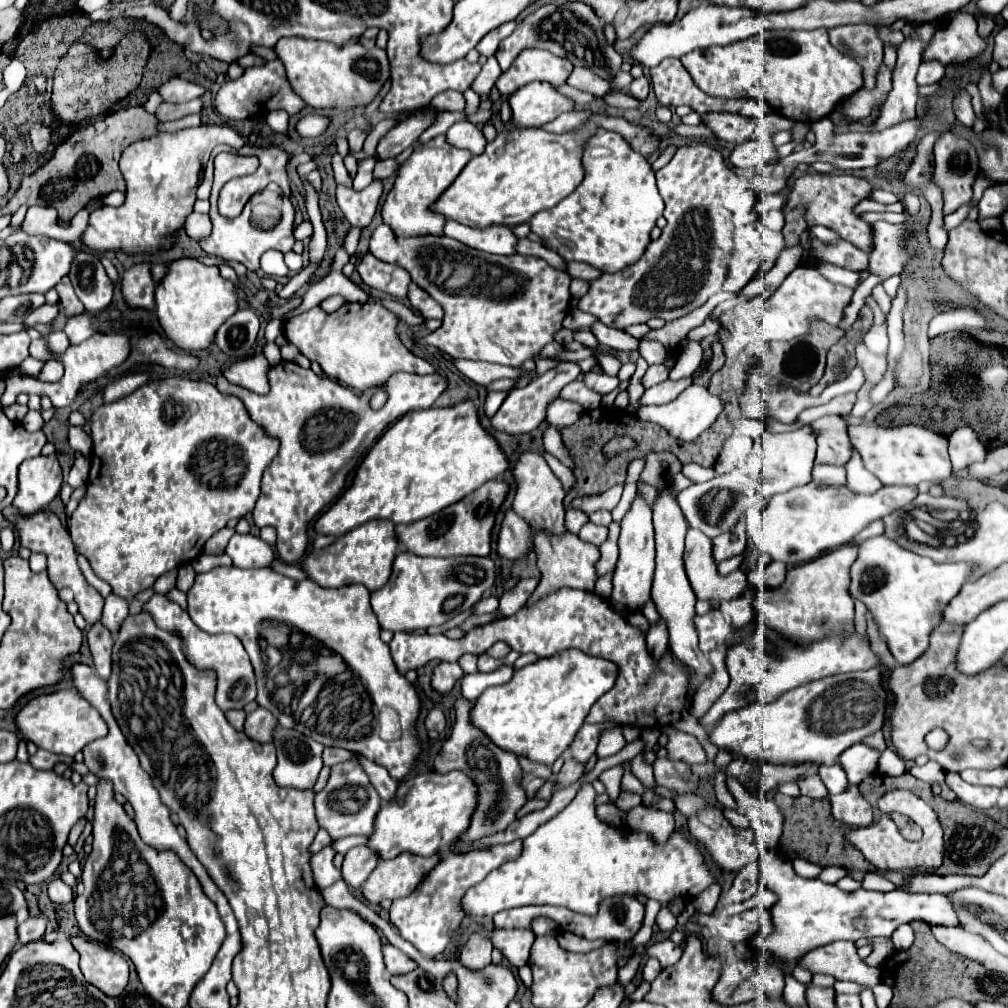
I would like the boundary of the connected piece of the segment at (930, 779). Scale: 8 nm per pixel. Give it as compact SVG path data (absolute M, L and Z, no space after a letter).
M927 762L925 766L911 766L909 774L913 774L915 778L927 782L927 784L943 784L945 782L945 770L937 764L937 762Z

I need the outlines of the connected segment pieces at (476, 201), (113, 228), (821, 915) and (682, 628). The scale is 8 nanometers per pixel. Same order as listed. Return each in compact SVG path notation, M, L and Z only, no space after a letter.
M595 114L579 126L579 130L567 134L551 134L543 128L503 130L487 144L479 158L471 158L459 178L443 192L443 198L435 204L435 212L475 228L483 228L491 222L503 222L507 226L529 222L533 214L557 206L583 182L583 148L597 128L621 134L627 144L645 158L659 152L657 134L653 134L651 128L609 114Z
M197 126L185 128L171 134L159 134L153 138L143 140L141 144L131 144L121 156L121 172L127 182L127 198L121 208L113 210L110 206L103 205L91 212L89 226L81 234L83 244L95 252L123 252L123 254L147 254L155 256L159 252L171 250L177 242L177 232L183 230L185 218L193 212L193 204L197 200L195 190L199 178L205 170L205 164L215 146L229 144L233 148L241 148L245 140L233 128L217 128L217 126Z
M775 848L761 852L759 870L765 878L767 888L779 896L779 902L771 908L775 934L766 937L757 934L751 938L749 945L757 953L763 949L769 950L771 956L787 964L795 962L801 954L809 950L837 940L859 940L869 936L889 938L897 926L913 920L923 920L937 926L955 926L955 910L951 910L951 902L947 902L945 894L909 894L905 890L871 892L863 888L855 892L843 892L835 884L825 884L817 878L807 880L797 876L791 860L783 854L777 854Z
M671 490L659 492L659 498L657 498L655 506L653 506L653 526L655 526L655 548L657 548L657 556L655 556L655 576L653 576L651 598L655 602L657 612L661 614L661 618L667 624L669 646L671 646L673 654L685 666L689 666L699 676L699 680L705 680L713 672L713 664L697 648L697 630L695 630L695 624L693 624L693 618L695 618L695 600L697 598L695 598L695 594L691 590L689 578L685 574L685 564L683 564L683 550L685 550L683 542L685 542L687 522L683 518L683 512L681 512L677 500L673 498Z

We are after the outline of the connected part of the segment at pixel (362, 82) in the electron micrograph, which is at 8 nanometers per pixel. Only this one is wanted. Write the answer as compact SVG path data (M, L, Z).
M283 38L277 42L275 52L285 64L287 78L293 90L313 108L331 110L353 110L357 106L371 104L381 92L383 84L391 78L391 68L385 50L363 48L357 40L343 48L331 46L329 42L315 42L305 38Z

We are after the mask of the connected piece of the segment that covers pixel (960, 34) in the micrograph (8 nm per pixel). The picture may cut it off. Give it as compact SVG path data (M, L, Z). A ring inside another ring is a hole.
M955 12L949 24L939 26L933 38L923 48L923 62L937 60L943 66L963 64L977 58L987 48L987 42L977 34L975 16L969 12Z

